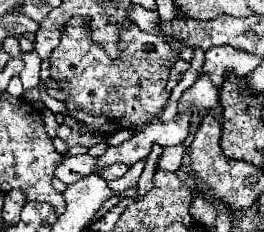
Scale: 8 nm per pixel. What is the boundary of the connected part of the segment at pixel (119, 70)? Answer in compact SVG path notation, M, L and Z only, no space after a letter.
M73 18L61 36L61 44L49 58L51 76L61 80L61 88L69 94L65 102L67 114L87 124L89 132L111 134L117 130L139 130L147 122L153 122L169 100L165 84L177 52L169 48L165 38L147 34L131 22L129 28L125 28L121 48L125 48L121 60L109 60L109 56L101 52L101 46L93 44L85 34L85 22Z

